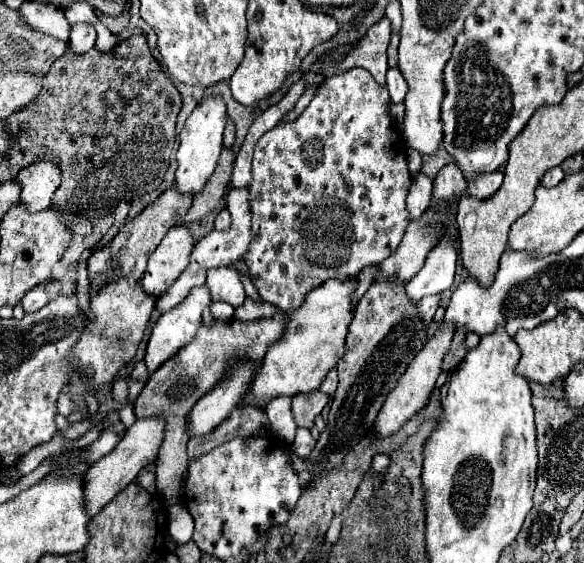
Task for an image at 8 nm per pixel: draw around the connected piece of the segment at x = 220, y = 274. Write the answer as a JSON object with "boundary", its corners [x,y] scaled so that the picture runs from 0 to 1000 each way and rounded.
{"boundary":[[[396,472],[361,476],[354,483],[351,504],[358,512],[365,536],[382,533],[382,536],[392,536],[399,547],[406,547],[420,533],[420,515],[416,515],[416,504],[409,497],[409,483]]]}

